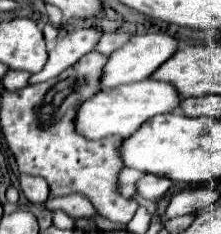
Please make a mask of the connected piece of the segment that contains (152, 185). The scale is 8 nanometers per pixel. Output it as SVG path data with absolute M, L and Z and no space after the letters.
M146 174L140 182L138 182L138 194L148 198L148 200L158 200L162 198L170 186L174 182L168 180L168 178L162 178L162 176L154 176L154 174Z

